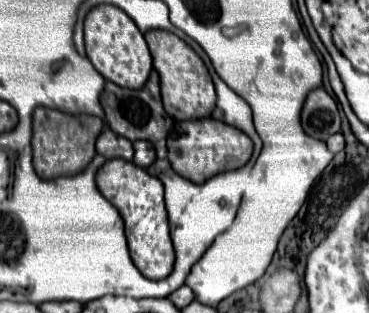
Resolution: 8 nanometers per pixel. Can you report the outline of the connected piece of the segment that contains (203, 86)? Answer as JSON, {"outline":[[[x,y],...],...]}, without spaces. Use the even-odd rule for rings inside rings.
{"outline":[[[148,31],[144,37],[154,59],[154,69],[160,73],[162,103],[166,113],[176,121],[210,117],[216,107],[216,89],[204,61],[196,55],[196,51],[170,31]]]}

